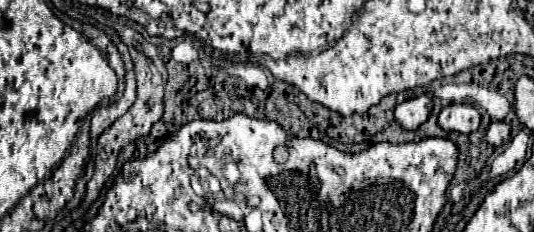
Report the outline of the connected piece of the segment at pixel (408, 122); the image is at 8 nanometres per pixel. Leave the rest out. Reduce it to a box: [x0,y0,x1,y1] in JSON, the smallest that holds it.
[394,95,432,129]

